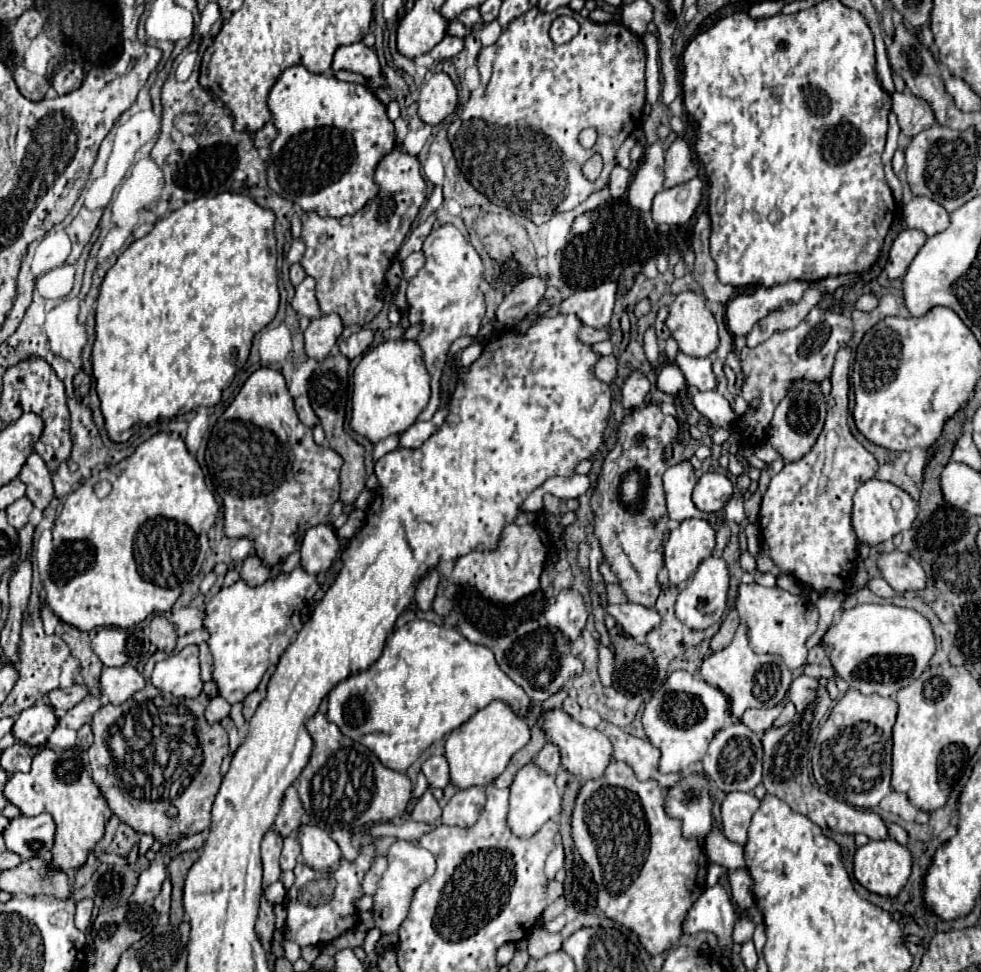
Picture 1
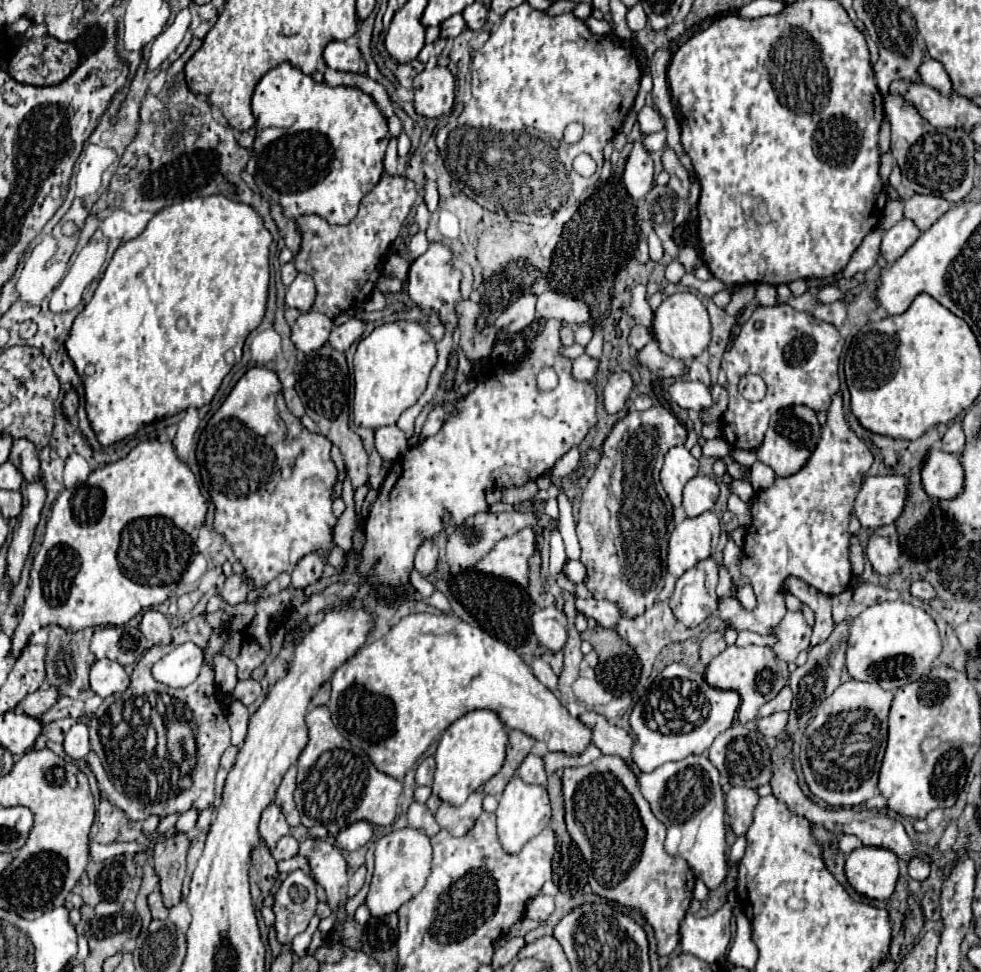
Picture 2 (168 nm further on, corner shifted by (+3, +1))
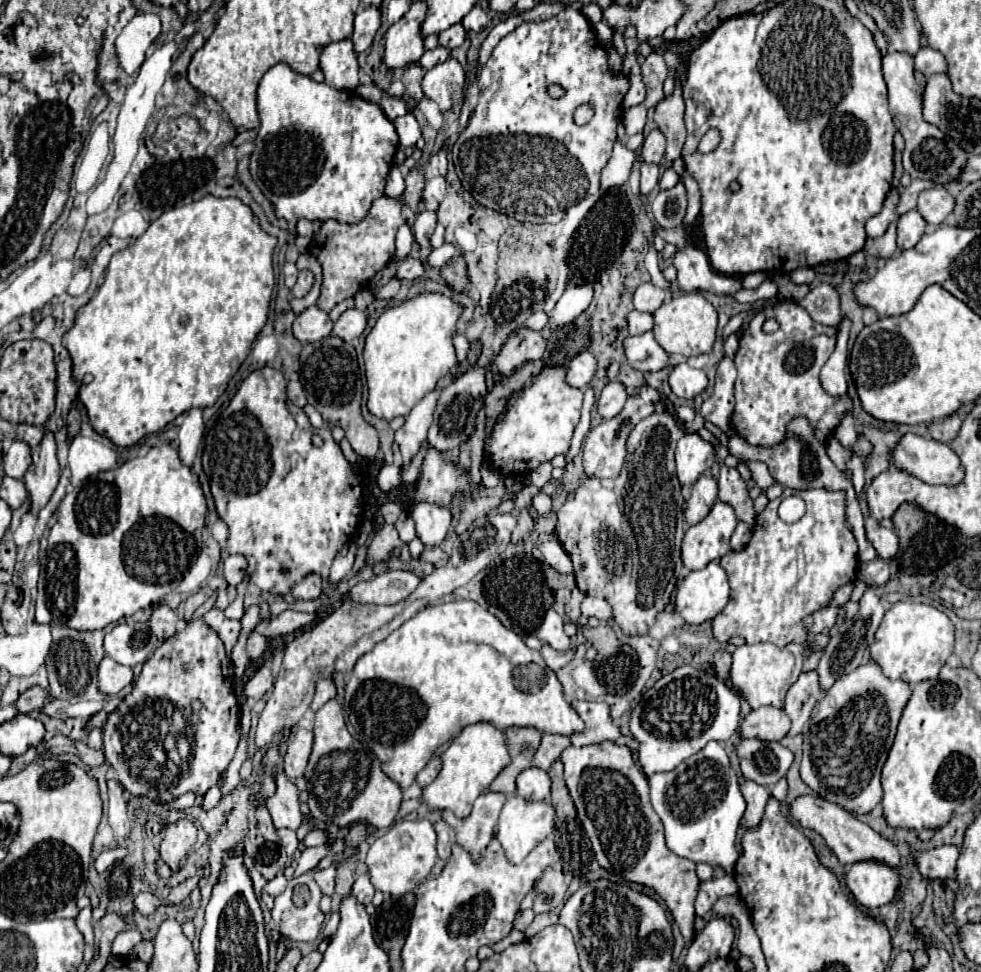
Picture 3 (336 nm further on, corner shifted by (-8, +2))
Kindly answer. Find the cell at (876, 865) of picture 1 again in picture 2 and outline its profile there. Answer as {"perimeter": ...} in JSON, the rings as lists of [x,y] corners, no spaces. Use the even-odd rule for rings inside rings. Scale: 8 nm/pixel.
{"perimeter":[[[862,846],[846,858],[848,884],[870,900],[888,900],[900,876],[900,866],[890,850]]]}

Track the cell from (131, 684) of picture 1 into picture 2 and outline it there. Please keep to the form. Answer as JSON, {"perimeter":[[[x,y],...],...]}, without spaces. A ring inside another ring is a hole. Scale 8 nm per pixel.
{"perimeter":[[[96,660],[90,670],[90,688],[106,698],[116,692],[124,692],[130,686],[130,676],[126,674],[124,666],[112,660]]]}

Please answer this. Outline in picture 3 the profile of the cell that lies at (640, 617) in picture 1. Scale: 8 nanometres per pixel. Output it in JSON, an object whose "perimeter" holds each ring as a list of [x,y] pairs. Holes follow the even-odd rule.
{"perimeter":[[[587,595],[583,599],[583,603],[581,603],[581,615],[609,621],[613,617],[613,609],[611,609],[611,605],[605,599],[601,599],[601,597],[589,597]]]}

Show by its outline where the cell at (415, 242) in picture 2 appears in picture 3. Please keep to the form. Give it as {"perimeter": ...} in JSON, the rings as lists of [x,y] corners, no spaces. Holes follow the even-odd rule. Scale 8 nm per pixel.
{"perimeter":[[[421,211],[417,215],[417,221],[413,225],[413,235],[421,249],[429,249],[429,239],[431,239],[431,233],[435,231],[435,221],[437,217],[433,211]]]}

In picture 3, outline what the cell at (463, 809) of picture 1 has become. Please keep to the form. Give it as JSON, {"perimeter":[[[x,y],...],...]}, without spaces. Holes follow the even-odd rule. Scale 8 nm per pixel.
{"perimeter":[[[487,791],[477,797],[471,815],[465,819],[455,817],[451,811],[443,811],[443,819],[457,833],[457,843],[463,845],[475,859],[479,857],[481,849],[487,847],[489,839],[493,837],[493,829],[499,819],[503,803],[505,803],[503,793]]]}

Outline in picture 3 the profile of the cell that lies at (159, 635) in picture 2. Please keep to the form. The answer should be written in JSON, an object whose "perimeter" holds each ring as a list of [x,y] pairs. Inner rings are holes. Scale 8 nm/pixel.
{"perimeter":[[[161,605],[161,607],[157,607],[157,609],[153,611],[149,625],[151,625],[151,631],[153,631],[159,639],[169,639],[169,637],[173,637],[175,631],[177,631],[177,621],[179,621],[177,613],[175,613],[173,609],[169,609],[167,605]]]}

